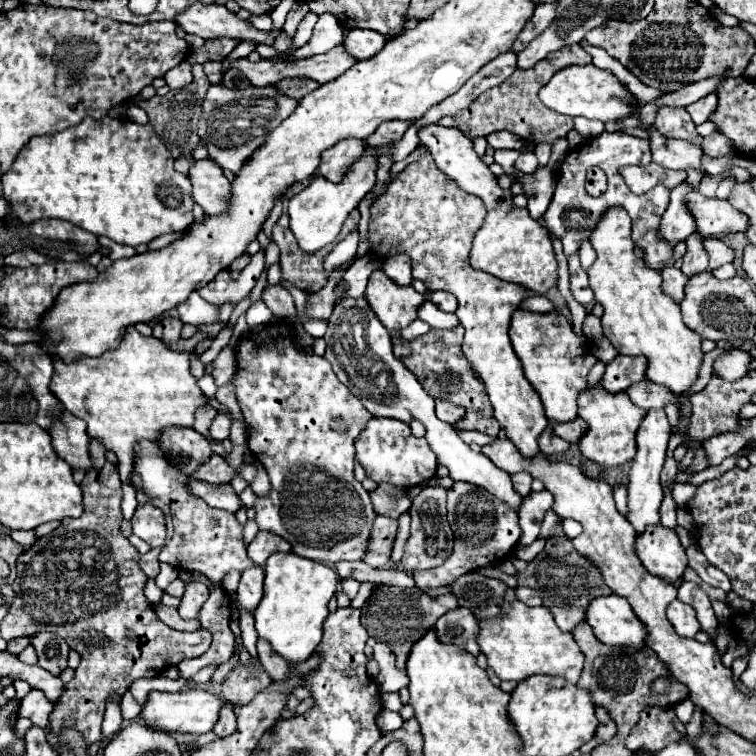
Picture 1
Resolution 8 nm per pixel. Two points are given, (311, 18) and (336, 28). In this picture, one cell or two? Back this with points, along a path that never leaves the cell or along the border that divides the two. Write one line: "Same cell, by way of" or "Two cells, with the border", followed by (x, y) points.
Two cells, with the border (285, 53), (296, 51), (296, 49), (300, 49), (300, 47), (308, 43), (312, 38), (312, 33), (319, 16)

